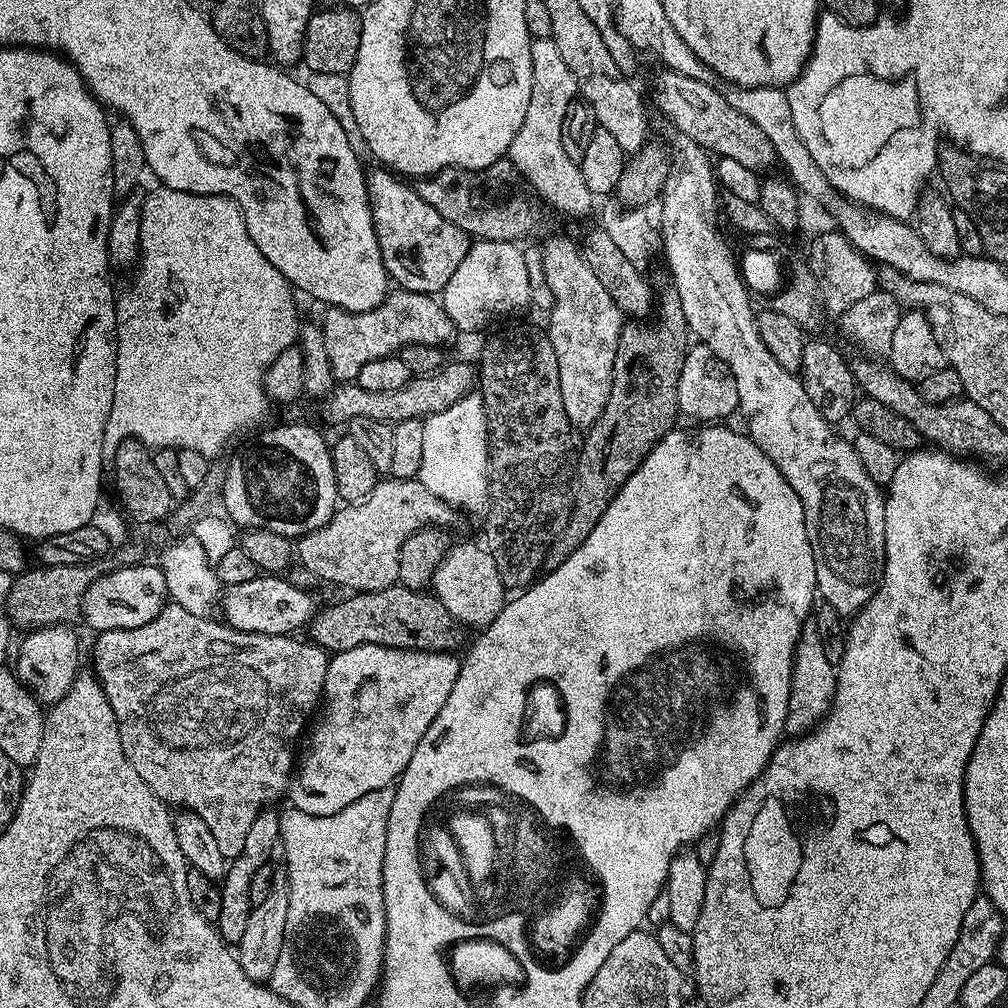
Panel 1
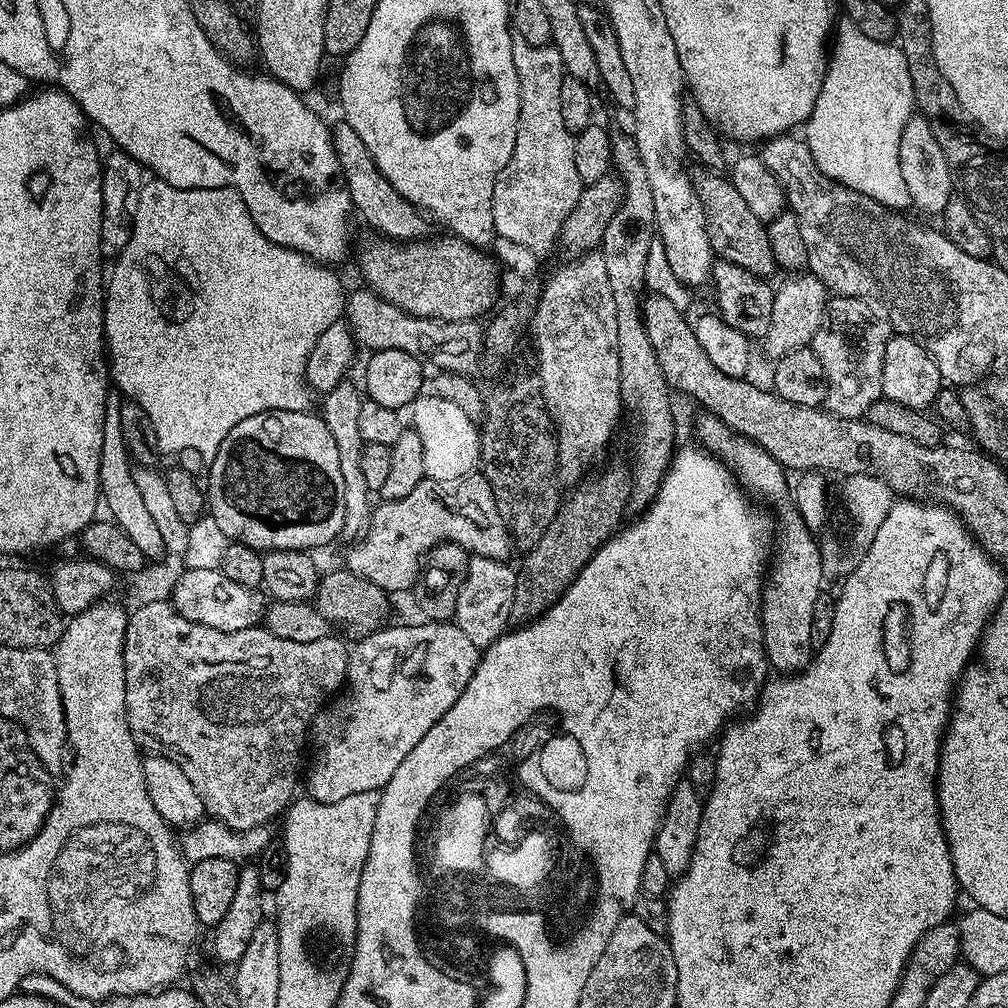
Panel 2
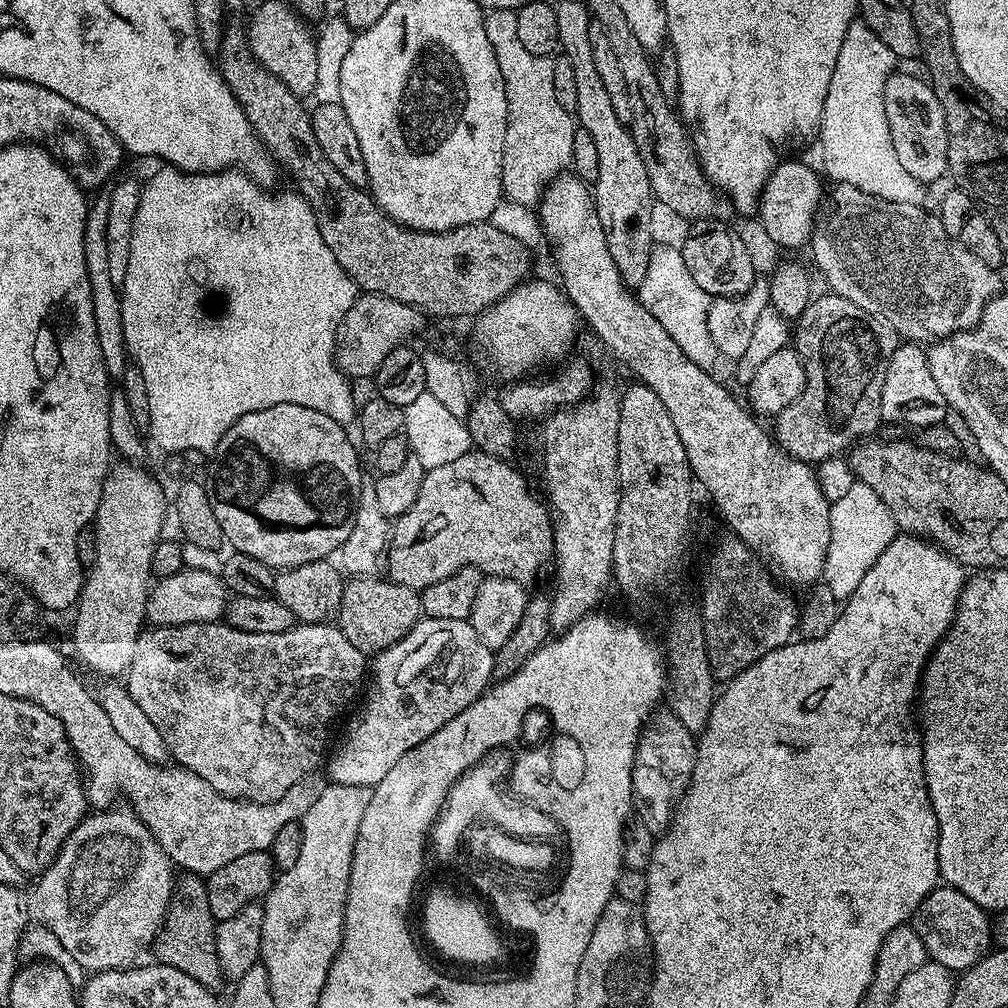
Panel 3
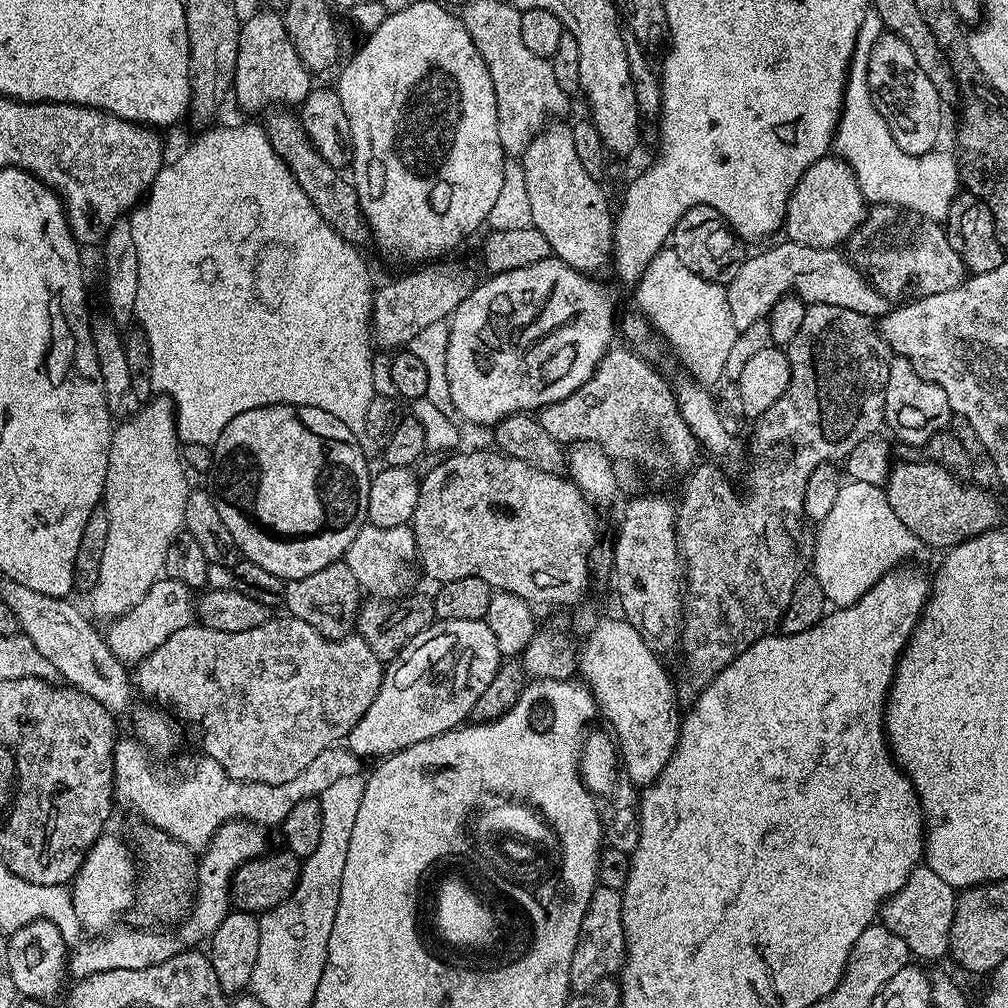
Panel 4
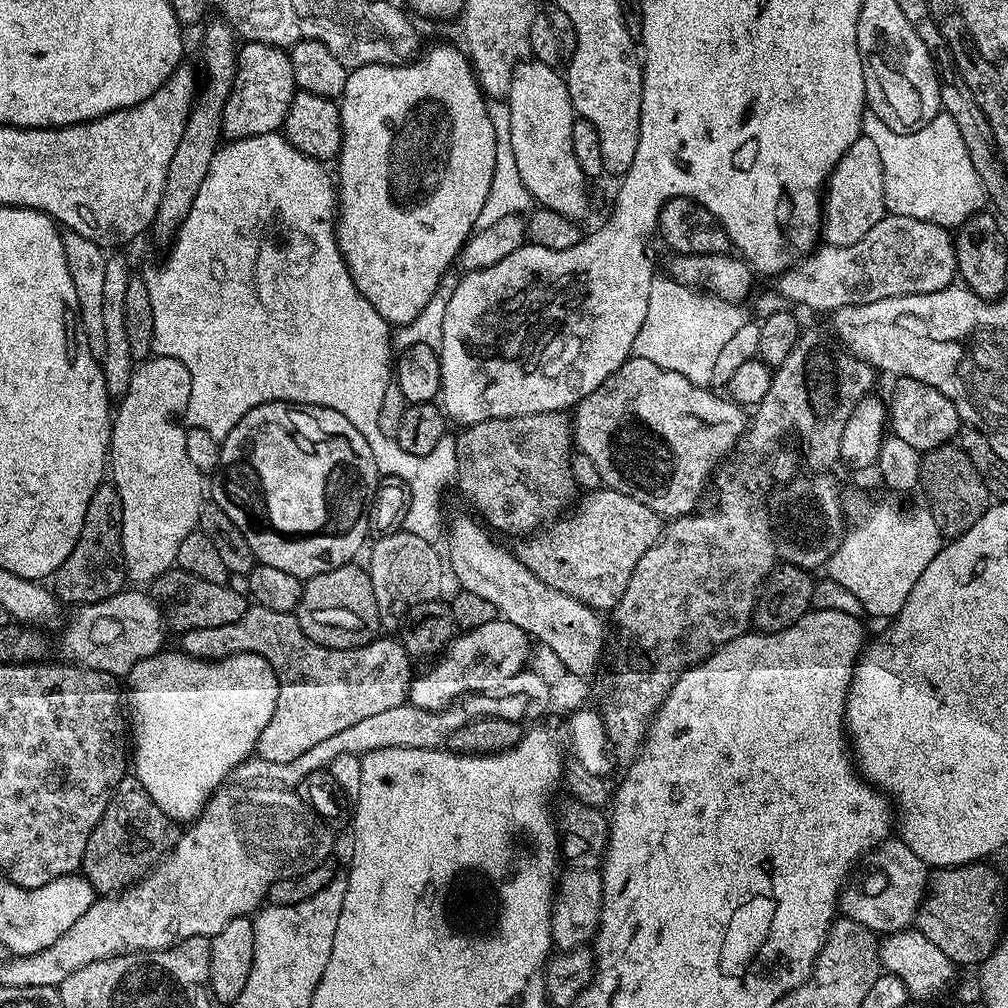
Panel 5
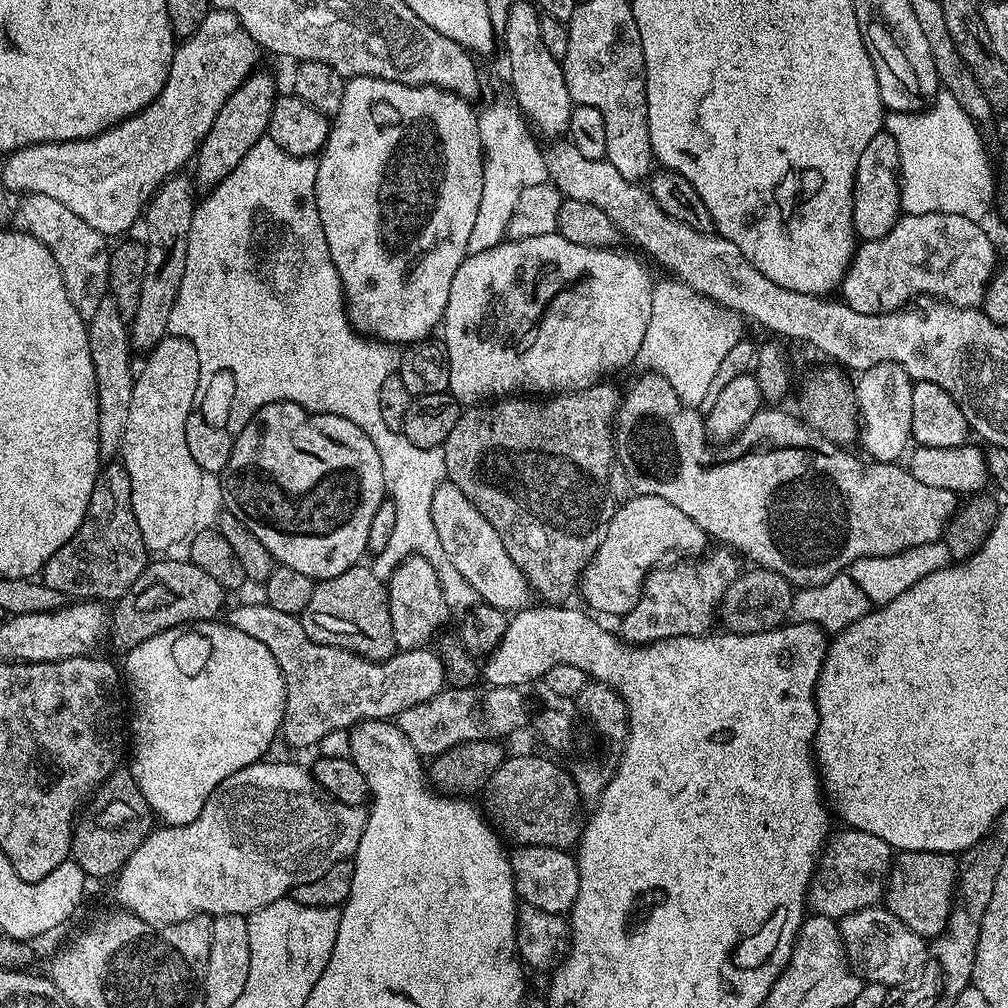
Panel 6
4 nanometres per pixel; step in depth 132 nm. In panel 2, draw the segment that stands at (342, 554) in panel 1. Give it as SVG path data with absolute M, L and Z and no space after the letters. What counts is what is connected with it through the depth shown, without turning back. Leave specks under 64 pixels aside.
M483 474L464 476L451 486L425 478L406 498L377 503L362 539L348 552L346 568L365 576L384 592L395 594L415 589L422 575L422 561L441 544L476 548L486 556L508 556L508 536L504 536L498 502Z

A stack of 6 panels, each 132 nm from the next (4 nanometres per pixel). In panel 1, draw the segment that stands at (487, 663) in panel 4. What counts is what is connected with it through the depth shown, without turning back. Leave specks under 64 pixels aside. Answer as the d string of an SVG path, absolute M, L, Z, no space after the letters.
M363 644L362 646L354 646L354 650L342 650L335 653L329 659L328 669L326 670L322 711L319 713L319 716L321 715L320 721L316 725L314 725L315 723L311 725L311 728L313 727L312 733L310 733L310 728L307 733L307 736L309 735L308 741L306 741L306 736L302 747L299 749L292 779L288 782L287 803L293 808L302 810L302 814L333 816L338 814L338 810L346 810L346 806L350 806L350 802L358 802L358 798L362 798L362 794L370 794L370 790L395 785L399 781L400 775L406 770L410 758L414 758L414 750L418 746L418 742L422 742L422 734L426 734L426 730L430 730L430 722L434 722L434 718L438 718L438 710L442 710L442 706L446 706L446 698L450 698L450 690L454 690L454 682L458 682L460 665L461 661L450 652L419 652L409 648L387 648L377 644Z

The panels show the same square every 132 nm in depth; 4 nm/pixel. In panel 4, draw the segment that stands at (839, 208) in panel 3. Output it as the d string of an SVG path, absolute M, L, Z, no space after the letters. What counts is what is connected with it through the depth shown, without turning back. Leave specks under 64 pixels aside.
M873 204L865 211L863 222L846 241L846 255L867 277L876 276L874 284L880 290L902 283L904 276L916 276L918 283L932 284L928 286L952 286L962 272L947 231L937 221L896 204Z

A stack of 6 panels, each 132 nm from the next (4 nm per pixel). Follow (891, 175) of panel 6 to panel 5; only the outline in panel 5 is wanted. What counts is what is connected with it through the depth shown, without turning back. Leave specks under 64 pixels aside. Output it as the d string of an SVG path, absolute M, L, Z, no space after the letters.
M861 134L842 154L842 158L832 167L832 174L826 185L826 203L822 208L822 236L831 247L841 248L850 246L886 215L886 198L884 197L884 171L882 170L882 158L878 158L878 146L870 142L870 138Z

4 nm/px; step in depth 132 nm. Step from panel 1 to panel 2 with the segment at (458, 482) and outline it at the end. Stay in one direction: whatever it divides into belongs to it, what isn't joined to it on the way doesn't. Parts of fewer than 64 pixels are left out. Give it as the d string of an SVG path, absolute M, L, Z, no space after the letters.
M420 396L410 406L411 427L415 428L426 457L426 470L431 479L441 482L455 482L464 476L471 476L481 463L480 434L477 421L466 416L465 411L452 401L441 397Z

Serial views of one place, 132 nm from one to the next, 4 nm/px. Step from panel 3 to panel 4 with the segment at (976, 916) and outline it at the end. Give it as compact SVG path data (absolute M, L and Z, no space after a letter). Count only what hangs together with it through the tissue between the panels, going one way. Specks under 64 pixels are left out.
M917 866L910 878L906 878L906 886L902 886L902 890L898 890L898 894L891 896L881 907L879 919L891 932L898 934L902 942L906 942L913 957L921 956L924 960L936 960L939 956L947 957L957 895L957 889L942 882L942 878L934 874L934 870L926 866Z

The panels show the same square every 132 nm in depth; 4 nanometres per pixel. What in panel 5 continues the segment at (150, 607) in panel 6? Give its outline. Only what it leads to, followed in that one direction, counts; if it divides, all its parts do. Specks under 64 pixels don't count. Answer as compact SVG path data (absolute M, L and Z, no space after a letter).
M173 567L163 572L154 581L155 599L164 614L167 627L183 634L190 630L202 630L214 626L226 626L229 622L236 622L246 614L250 607L250 600L245 593L230 590L228 583L208 582L204 578L195 577L194 574L184 572L180 567Z

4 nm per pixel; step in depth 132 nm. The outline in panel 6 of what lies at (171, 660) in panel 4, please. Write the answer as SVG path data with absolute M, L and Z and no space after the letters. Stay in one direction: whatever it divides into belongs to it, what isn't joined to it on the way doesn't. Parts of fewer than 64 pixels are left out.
M267 602L259 603L238 605L232 613L227 613L226 623L232 628L242 630L242 634L250 634L250 638L258 638L258 642L262 642L262 646L266 646L266 650L274 654L286 682L282 740L296 748L319 745L326 734L339 728L351 729L361 720L388 720L398 717L402 710L410 710L410 706L418 706L418 702L434 698L446 687L443 662L431 647L415 648L409 652L400 650L388 660L367 660L344 648L314 643L300 625L300 616L282 614L282 610L274 610Z

